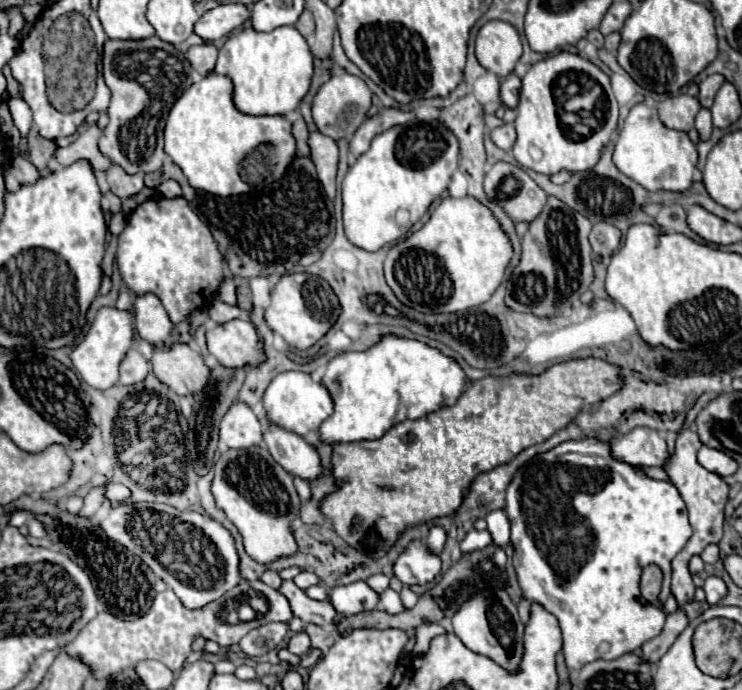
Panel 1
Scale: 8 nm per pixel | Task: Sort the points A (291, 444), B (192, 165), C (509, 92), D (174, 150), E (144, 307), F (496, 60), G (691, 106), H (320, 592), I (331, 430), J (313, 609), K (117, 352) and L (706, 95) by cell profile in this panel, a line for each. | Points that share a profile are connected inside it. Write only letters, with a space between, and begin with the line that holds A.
A
B D
C
E
F
G
H
I
J
K
L

